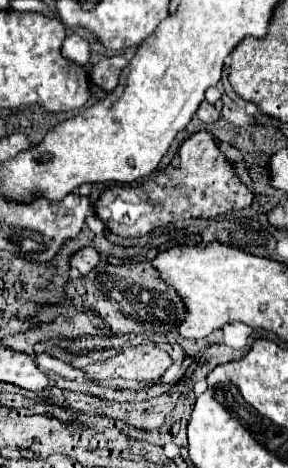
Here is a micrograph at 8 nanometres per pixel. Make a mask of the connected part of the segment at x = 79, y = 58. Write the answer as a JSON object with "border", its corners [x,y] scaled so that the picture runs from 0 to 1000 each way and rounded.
{"border":[[[243,75],[222,83],[215,92],[215,118],[271,139],[299,139],[313,126],[313,109],[306,109],[306,92],[278,79],[278,75]]]}

